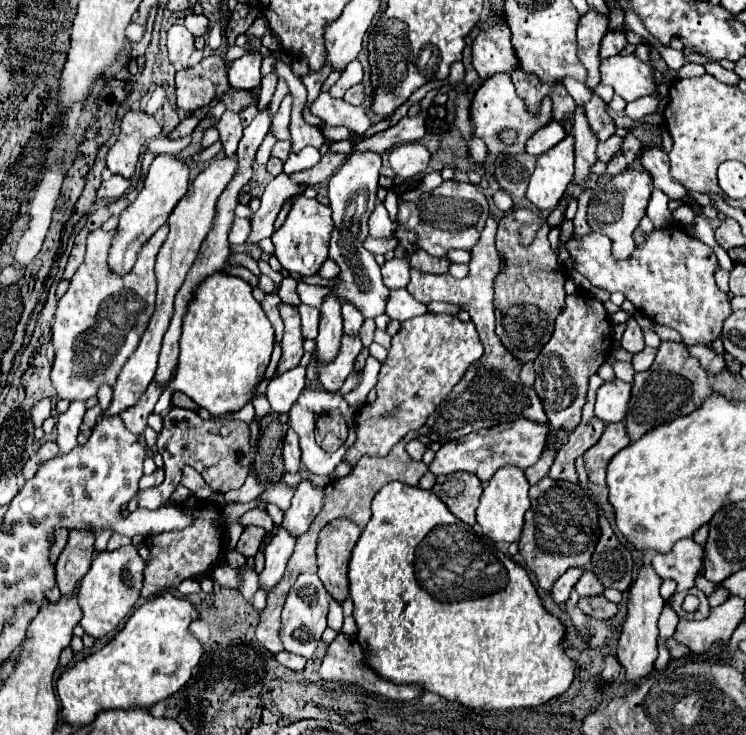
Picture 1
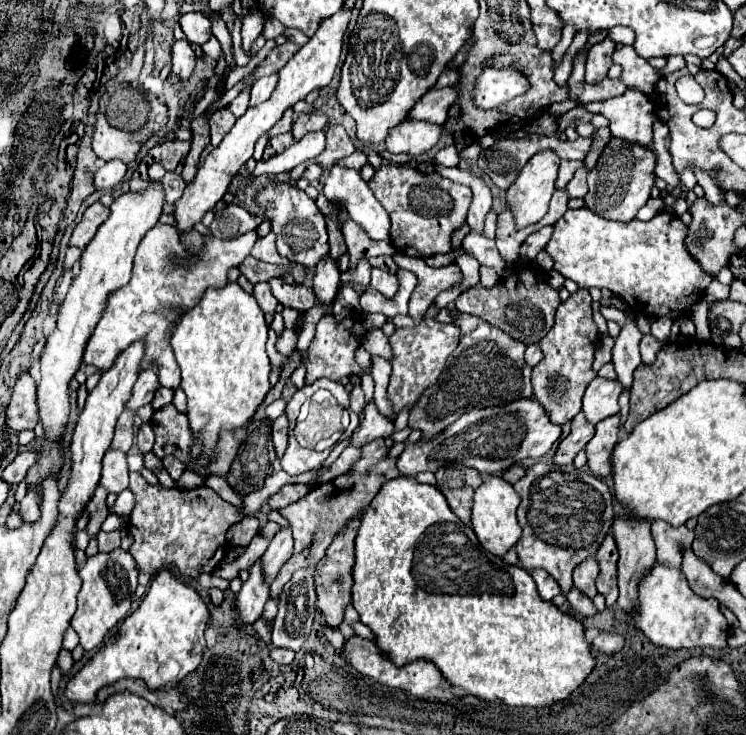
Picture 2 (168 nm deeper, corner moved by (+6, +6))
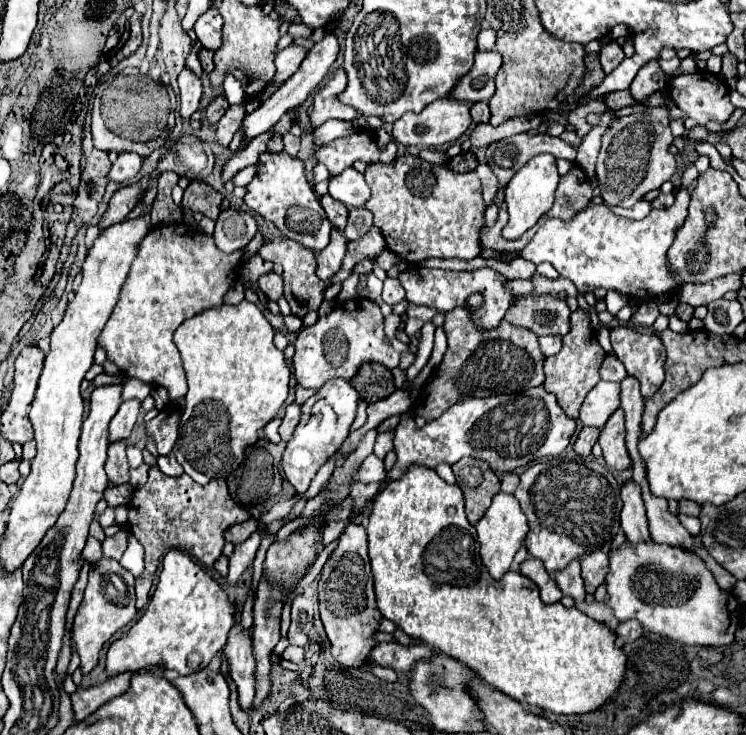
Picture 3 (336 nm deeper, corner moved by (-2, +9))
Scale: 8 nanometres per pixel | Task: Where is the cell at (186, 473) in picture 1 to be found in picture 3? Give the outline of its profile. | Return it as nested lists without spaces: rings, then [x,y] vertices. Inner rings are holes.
[[[168,455],[168,457],[158,457],[158,467],[162,473],[166,473],[168,477],[180,477],[182,475],[182,467],[176,463],[176,457],[174,455]]]

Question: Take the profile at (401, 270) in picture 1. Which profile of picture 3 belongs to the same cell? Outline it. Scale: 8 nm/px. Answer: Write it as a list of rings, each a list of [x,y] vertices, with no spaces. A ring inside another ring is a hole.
[[[386,277],[386,279],[384,279],[384,289],[382,289],[382,299],[384,299],[388,305],[396,305],[396,303],[400,303],[404,297],[406,297],[406,293],[404,293],[404,287],[400,287],[400,281]]]

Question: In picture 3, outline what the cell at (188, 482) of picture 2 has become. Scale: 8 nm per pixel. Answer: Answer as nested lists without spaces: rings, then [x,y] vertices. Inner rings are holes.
[[[242,301],[234,307],[222,305],[214,311],[202,311],[178,327],[174,341],[188,375],[188,393],[178,423],[178,441],[172,451],[184,473],[190,475],[196,483],[204,485],[210,479],[226,479],[232,471],[236,471],[236,467],[240,467],[244,461],[246,447],[258,443],[258,431],[278,415],[280,405],[286,401],[290,369],[286,365],[284,353],[278,351],[272,343],[272,337],[274,329],[258,305],[248,301]]]

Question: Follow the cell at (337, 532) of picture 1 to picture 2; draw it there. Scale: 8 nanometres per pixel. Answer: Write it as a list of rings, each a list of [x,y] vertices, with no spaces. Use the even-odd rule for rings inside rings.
[[[346,528],[340,534],[336,534],[336,538],[332,540],[332,544],[328,546],[324,558],[316,564],[316,592],[318,592],[318,608],[322,612],[322,622],[338,628],[342,618],[344,618],[344,608],[350,604],[350,588],[352,588],[352,562],[354,562],[354,538],[356,538],[356,530],[354,528]]]

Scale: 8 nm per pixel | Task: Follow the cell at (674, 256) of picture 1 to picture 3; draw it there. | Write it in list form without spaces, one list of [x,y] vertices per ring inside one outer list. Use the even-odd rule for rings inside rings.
[[[680,187],[672,207],[652,209],[640,221],[616,217],[606,205],[590,205],[588,211],[580,211],[572,221],[548,219],[520,251],[520,257],[534,265],[548,261],[562,277],[570,279],[580,293],[604,287],[638,301],[654,301],[662,293],[678,291],[676,281],[668,275],[666,251],[672,245],[680,223],[686,219],[688,203],[690,193]]]

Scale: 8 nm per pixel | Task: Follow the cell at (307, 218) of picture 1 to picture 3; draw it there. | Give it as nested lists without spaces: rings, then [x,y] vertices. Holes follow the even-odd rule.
[[[286,151],[260,153],[256,163],[256,175],[246,185],[244,203],[266,221],[272,221],[288,239],[304,243],[314,251],[320,251],[324,245],[328,245],[332,223],[326,219],[326,213],[306,179],[304,161],[300,161],[298,157],[290,157]]]

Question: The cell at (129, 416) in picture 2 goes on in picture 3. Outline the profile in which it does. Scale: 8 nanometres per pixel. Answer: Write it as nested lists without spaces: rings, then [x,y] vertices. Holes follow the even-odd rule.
[[[126,441],[114,443],[108,447],[106,475],[114,485],[128,483],[128,459],[126,459]]]

